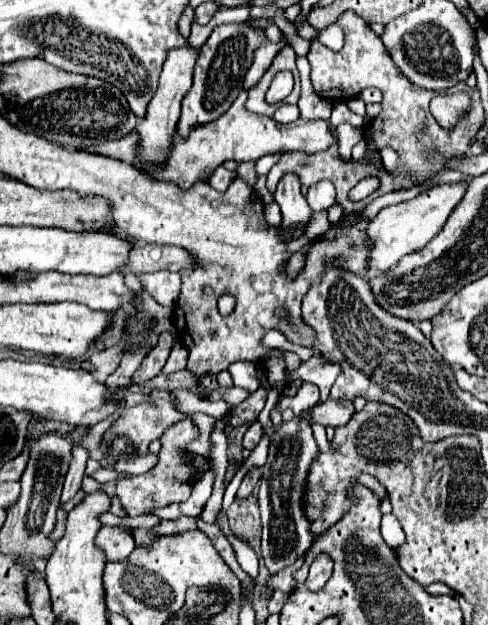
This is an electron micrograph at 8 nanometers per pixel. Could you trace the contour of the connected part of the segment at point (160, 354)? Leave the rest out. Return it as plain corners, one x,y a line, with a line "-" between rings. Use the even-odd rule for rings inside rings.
164,332
164,334
160,336
160,344
158,344
152,352
148,352
148,356
146,356
144,362
142,362
142,366
140,366
140,368
136,370
136,374
132,376
132,382
136,384
136,382
144,382
144,380
154,378
154,376
164,368
164,362
166,362
166,358
168,358
168,354
170,354
172,344
174,344
174,334

